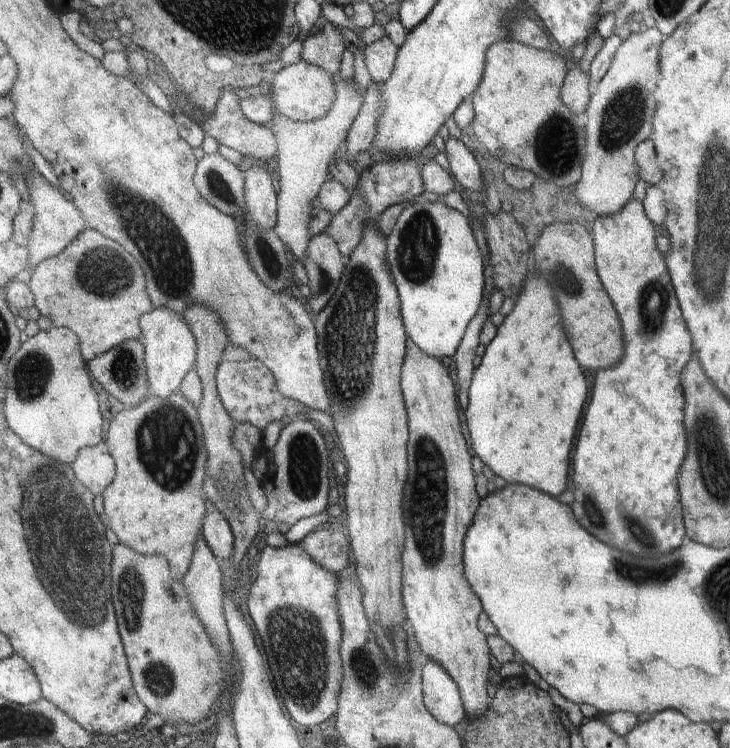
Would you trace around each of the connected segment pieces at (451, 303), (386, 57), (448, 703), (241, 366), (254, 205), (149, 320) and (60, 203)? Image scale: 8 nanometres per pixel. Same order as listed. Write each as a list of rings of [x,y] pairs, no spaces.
[[[444,203],[409,204],[388,236],[388,257],[398,286],[402,322],[408,338],[428,356],[437,359],[455,357],[471,322],[482,308],[486,288],[486,266],[467,218]]]
[[[385,36],[364,50],[365,63],[372,82],[385,83],[393,75],[400,48]]]
[[[431,658],[424,667],[423,677],[426,708],[443,724],[457,726],[467,716],[460,687]]]
[[[257,359],[244,362],[223,361],[217,372],[216,382],[223,405],[234,421],[246,421],[259,430],[265,430],[275,420],[309,419],[309,408],[301,402],[282,396],[274,374]]]
[[[247,165],[245,168],[245,181],[246,181],[246,200],[247,207],[249,208],[250,219],[253,219],[257,225],[275,229],[278,224],[278,195],[275,192],[276,174],[273,174],[269,166],[255,166]]]
[[[155,308],[140,320],[146,349],[146,368],[149,374],[150,392],[148,399],[167,401],[181,391],[184,379],[194,369],[198,358],[198,342],[194,332],[187,325],[185,316],[181,317],[169,308]]]
[[[37,171],[30,176],[30,198],[33,207],[36,209],[36,218],[34,230],[27,246],[30,264],[30,268],[27,268],[27,270],[33,272],[46,259],[62,254],[68,248],[68,245],[79,237],[79,234],[89,229],[89,226],[73,200],[67,200],[63,190],[55,188],[47,178],[43,178]]]

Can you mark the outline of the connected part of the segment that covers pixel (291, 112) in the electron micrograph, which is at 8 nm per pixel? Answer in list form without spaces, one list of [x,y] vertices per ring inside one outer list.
[[[306,61],[287,65],[272,75],[272,92],[279,113],[293,121],[315,121],[324,118],[338,98],[336,82],[337,80],[325,69],[315,67]]]

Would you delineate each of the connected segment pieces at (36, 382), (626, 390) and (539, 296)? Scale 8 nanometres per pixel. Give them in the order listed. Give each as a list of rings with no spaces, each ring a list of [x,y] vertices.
[[[66,327],[40,331],[28,338],[10,361],[7,384],[7,422],[15,434],[52,460],[72,467],[79,452],[103,442],[99,396],[82,356],[78,334]]]
[[[632,199],[615,215],[599,215],[591,231],[599,279],[622,320],[625,355],[615,367],[596,374],[593,400],[579,430],[573,464],[577,498],[573,510],[579,516],[579,522],[604,544],[643,557],[667,554],[687,541],[681,526],[677,470],[687,450],[680,375],[687,360],[692,358],[693,350],[669,284],[670,278],[667,278],[668,270],[653,244],[651,222],[642,202]]]
[[[533,268],[527,280],[529,282],[526,282],[517,306],[499,326],[497,337],[482,356],[483,364],[476,368],[466,420],[475,455],[497,476],[505,478],[509,484],[528,485],[559,497],[569,488],[571,450],[583,408],[587,404],[589,386],[584,369],[577,362],[567,334],[563,332],[561,309],[553,298],[554,290]]]

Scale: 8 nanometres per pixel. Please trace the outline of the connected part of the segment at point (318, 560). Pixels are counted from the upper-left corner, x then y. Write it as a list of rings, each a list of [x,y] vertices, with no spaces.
[[[336,529],[313,530],[297,545],[301,546],[318,566],[333,575],[339,576],[353,561],[352,545]]]

